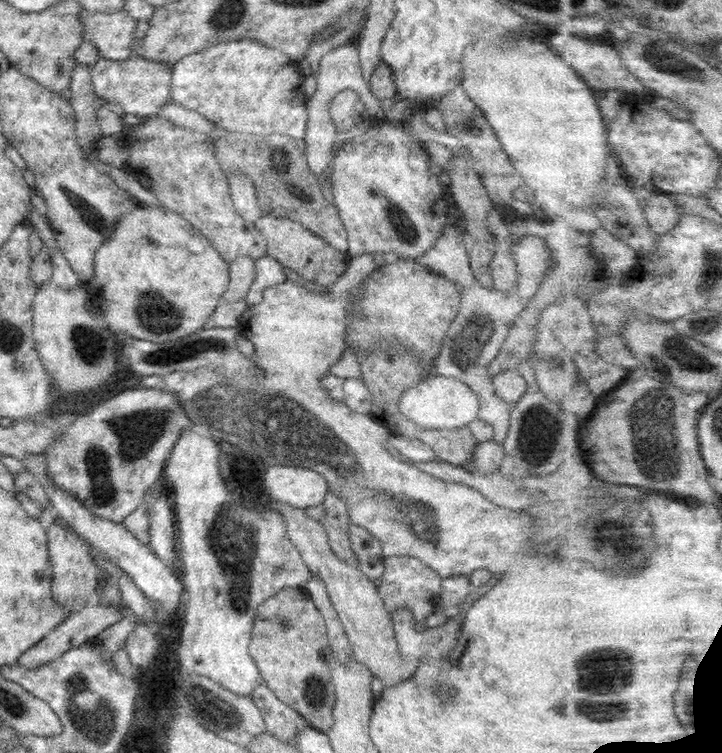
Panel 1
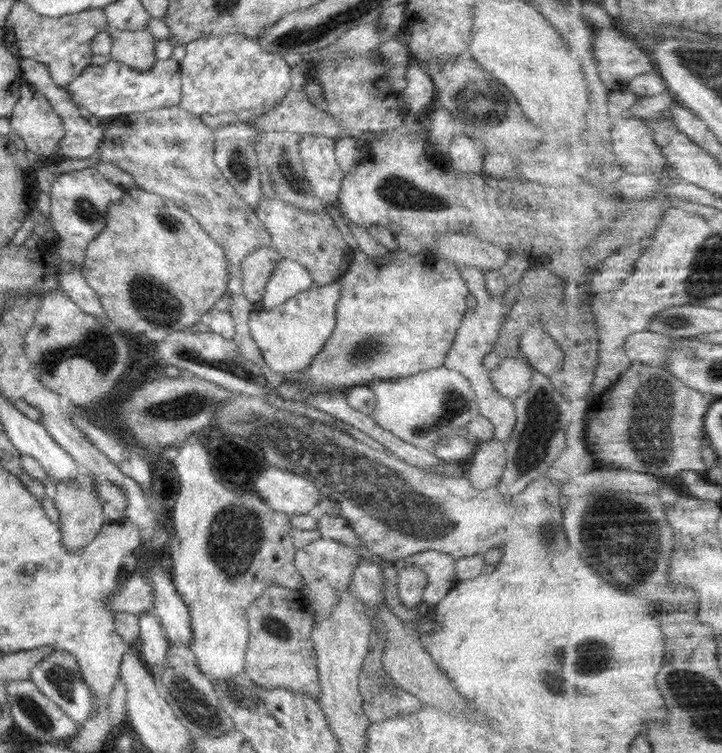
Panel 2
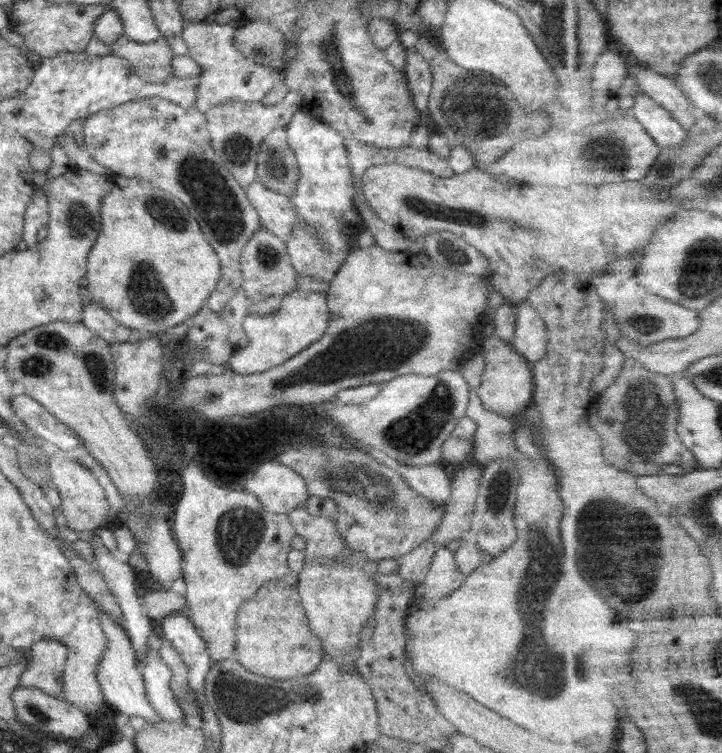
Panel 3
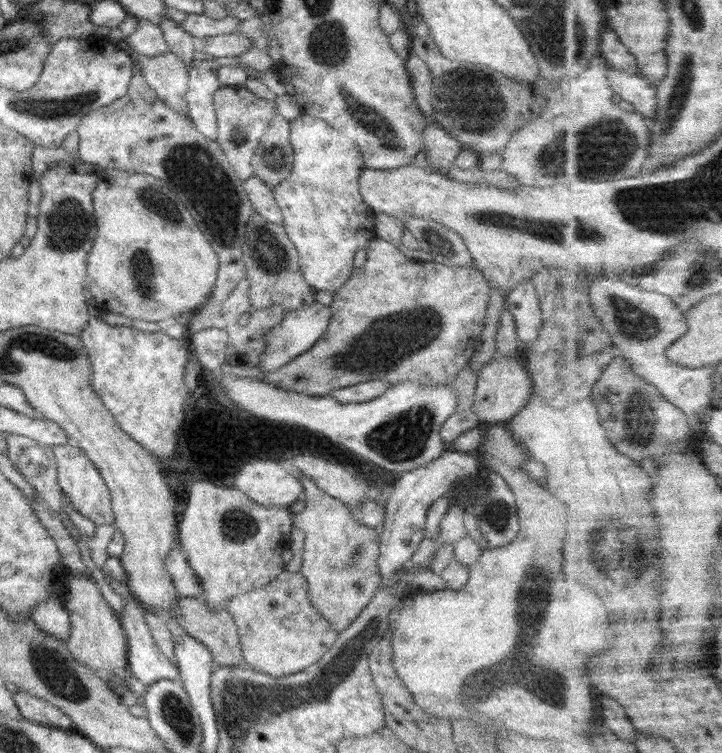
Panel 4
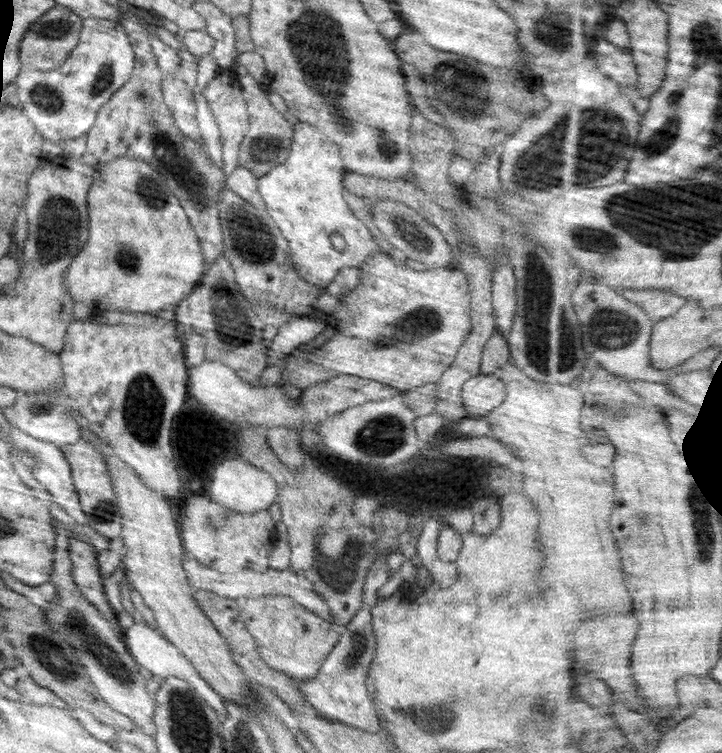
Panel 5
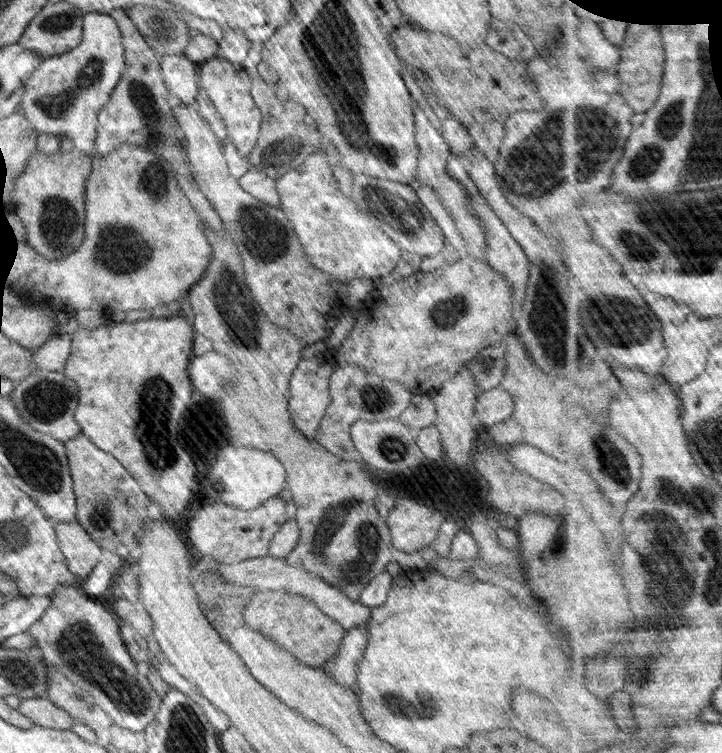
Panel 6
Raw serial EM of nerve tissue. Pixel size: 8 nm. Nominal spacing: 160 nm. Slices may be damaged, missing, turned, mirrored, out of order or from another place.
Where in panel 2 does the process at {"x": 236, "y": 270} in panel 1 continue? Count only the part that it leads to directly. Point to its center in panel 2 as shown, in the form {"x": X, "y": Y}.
{"x": 258, "y": 269}

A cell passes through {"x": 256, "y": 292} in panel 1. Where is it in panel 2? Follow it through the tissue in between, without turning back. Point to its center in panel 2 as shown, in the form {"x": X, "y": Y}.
{"x": 289, "y": 277}

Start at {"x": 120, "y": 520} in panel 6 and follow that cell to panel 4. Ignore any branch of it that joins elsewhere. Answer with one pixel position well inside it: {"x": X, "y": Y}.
{"x": 83, "y": 486}

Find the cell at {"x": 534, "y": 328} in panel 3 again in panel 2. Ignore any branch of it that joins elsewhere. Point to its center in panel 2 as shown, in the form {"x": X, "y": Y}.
{"x": 540, "y": 350}

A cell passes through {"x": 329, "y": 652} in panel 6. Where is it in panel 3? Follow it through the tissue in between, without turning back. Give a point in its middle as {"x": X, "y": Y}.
{"x": 274, "y": 638}

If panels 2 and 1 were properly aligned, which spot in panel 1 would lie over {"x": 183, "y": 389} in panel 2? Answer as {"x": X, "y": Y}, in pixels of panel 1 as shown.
{"x": 182, "y": 391}

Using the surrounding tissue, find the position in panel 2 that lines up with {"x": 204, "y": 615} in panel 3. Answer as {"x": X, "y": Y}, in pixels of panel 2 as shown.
{"x": 205, "y": 615}

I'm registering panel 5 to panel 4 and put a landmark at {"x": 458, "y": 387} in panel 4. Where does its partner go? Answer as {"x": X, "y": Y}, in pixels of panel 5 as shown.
{"x": 444, "y": 385}

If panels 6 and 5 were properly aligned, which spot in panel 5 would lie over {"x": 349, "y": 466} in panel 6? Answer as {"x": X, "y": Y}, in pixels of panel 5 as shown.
{"x": 331, "y": 468}

